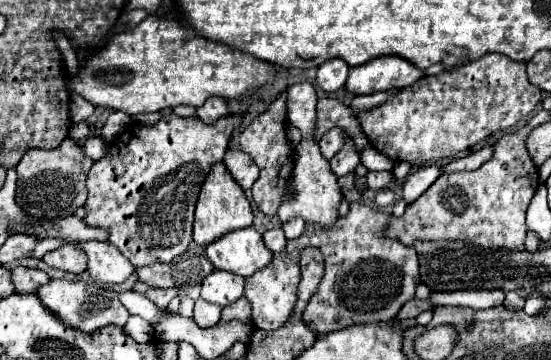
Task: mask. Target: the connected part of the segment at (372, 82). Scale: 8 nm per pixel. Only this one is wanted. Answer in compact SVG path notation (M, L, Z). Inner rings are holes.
M378 57L368 65L352 67L346 79L346 89L354 95L370 95L376 91L402 89L422 77L422 71L414 69L412 63L398 57Z

